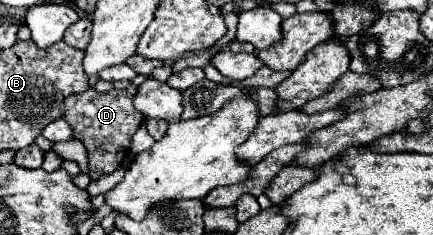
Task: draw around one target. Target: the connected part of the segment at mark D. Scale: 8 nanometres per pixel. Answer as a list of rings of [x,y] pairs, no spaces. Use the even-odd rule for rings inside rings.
[[[131,85],[127,89],[111,89],[109,93],[87,89],[85,93],[69,95],[65,99],[63,119],[73,129],[73,137],[79,139],[89,153],[91,179],[99,179],[101,175],[113,173],[127,159],[131,137],[145,121],[145,117],[133,107],[135,93],[137,93],[137,87]]]

